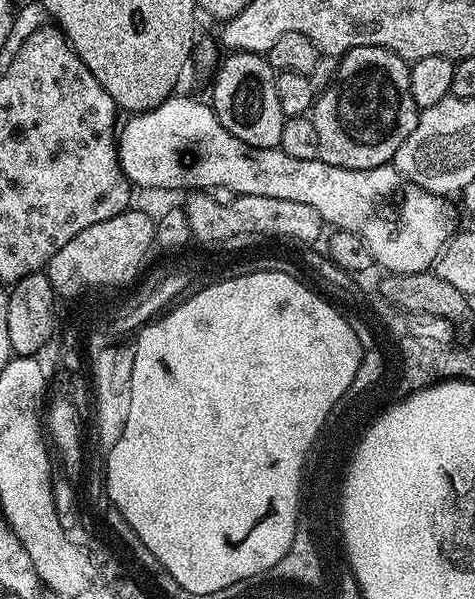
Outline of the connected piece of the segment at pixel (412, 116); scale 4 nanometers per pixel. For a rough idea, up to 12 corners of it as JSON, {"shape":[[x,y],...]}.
{"shape":[[339,56],[310,112],[319,159],[391,164],[419,116],[409,60]]}

